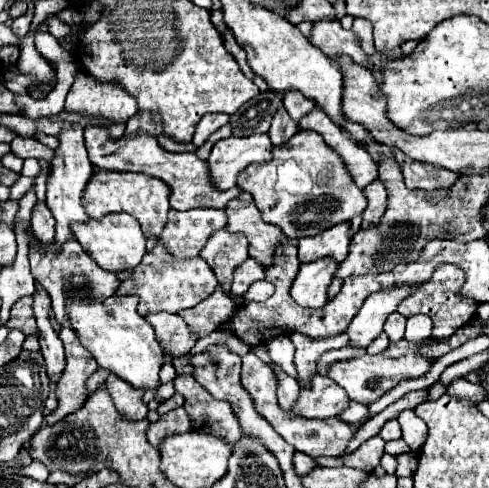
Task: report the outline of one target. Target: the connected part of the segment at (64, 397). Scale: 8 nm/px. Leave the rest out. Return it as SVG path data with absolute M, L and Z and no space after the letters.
M64 326L58 332L60 340L64 342L66 350L66 368L64 374L58 380L56 396L58 396L58 408L45 417L46 424L56 424L64 416L80 410L86 402L86 378L98 370L98 364L90 356L90 352L84 352L84 346L80 344L78 334L74 334L72 326Z

